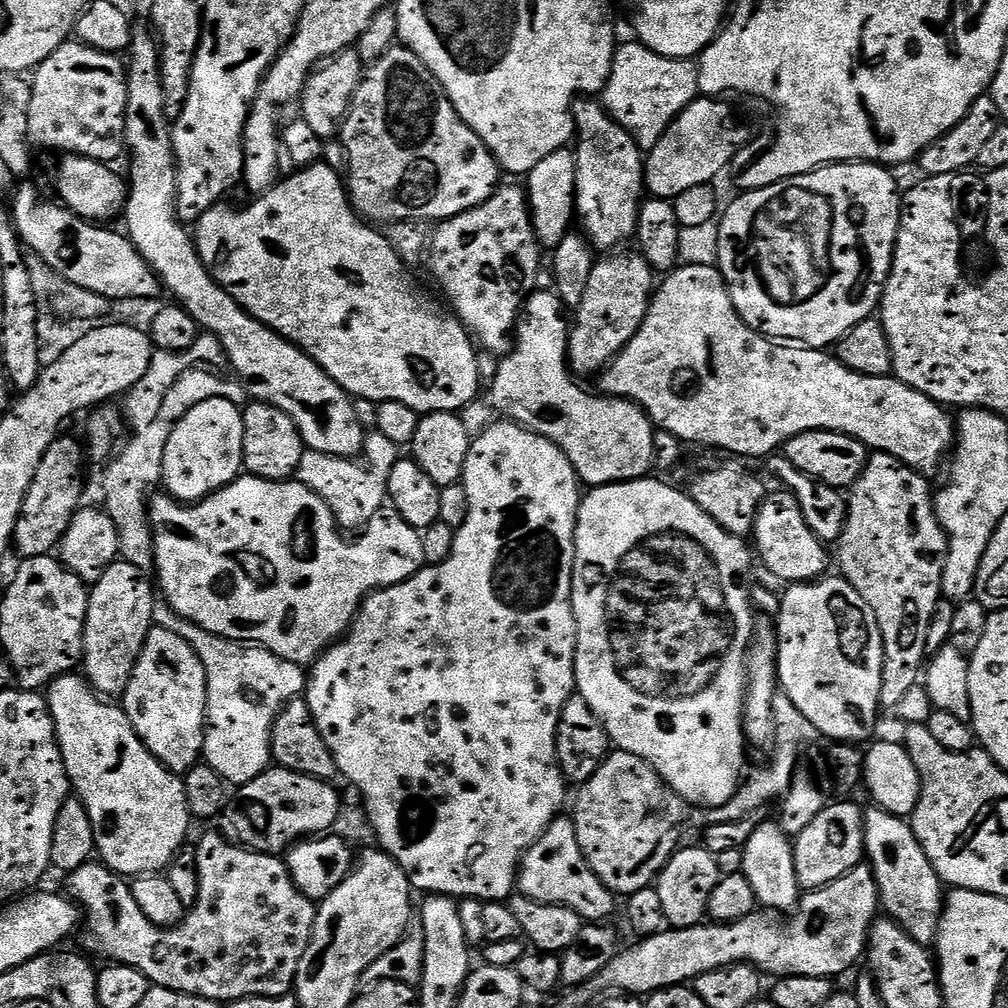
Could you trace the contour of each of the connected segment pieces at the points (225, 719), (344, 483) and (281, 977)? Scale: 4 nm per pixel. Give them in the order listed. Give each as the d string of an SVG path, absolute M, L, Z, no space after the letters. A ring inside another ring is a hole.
M157 599L152 615L152 623L162 630L170 630L178 634L198 654L204 667L208 683L208 710L204 730L203 759L229 785L249 784L258 778L273 763L271 734L276 716L291 700L299 697L306 688L306 672L294 662L288 662L269 648L261 648L258 644L250 644L239 640L227 640L225 636L215 636L202 630L194 622L183 620L177 612L172 611L168 601Z
M372 430L365 435L362 445L362 457L345 458L343 455L328 456L325 452L305 451L300 459L298 469L299 483L308 487L311 492L317 492L335 516L337 525L341 529L363 529L376 517L376 513L385 507L388 500L388 483L390 470L402 458L401 449L386 434L379 430Z
M219 830L206 833L196 844L196 880L200 883L200 889L196 892L196 905L193 908L191 905L190 911L185 915L183 922L176 924L173 928L159 928L157 924L150 922L150 918L146 918L146 914L142 914L142 910L134 898L131 883L125 877L112 871L103 862L83 864L78 870L67 873L66 880L68 880L67 895L86 913L88 944L98 955L105 956L105 961L113 964L125 964L142 974L146 974L149 985L174 990L182 994L190 994L191 996L201 996L207 1000L231 1002L234 1000L249 1000L251 996L261 996L273 1000L279 996L289 995L296 983L298 962L302 962L302 954L306 954L306 946L310 946L310 938L316 921L317 905L310 898L306 898L306 894L302 894L298 890L298 886L292 881L287 863L279 855L271 852L254 852L251 848L246 848L242 844L229 840Z

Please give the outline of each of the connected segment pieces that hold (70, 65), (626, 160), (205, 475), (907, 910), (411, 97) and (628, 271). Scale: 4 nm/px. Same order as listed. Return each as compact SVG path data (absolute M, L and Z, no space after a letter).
M66 42L50 54L35 69L36 81L31 81L32 97L29 106L29 132L27 139L40 148L53 148L59 154L85 156L91 160L116 162L125 155L124 115L128 101L126 64L119 55L102 52L81 42Z
M577 98L574 103L572 103L572 119L574 121L575 127L578 129L578 139L574 144L574 151L576 154L576 207L574 209L575 219L578 221L578 228L580 224L579 231L583 233L589 244L592 245L593 249L600 254L608 254L613 250L619 249L620 243L623 240L628 240L637 235L638 225L640 223L640 206L642 203L642 195L640 196L640 191L643 193L645 191L646 185L644 182L644 166L646 163L645 157L642 155L642 150L636 145L636 139L632 137L625 130L617 120L612 117L609 112L604 109L603 103L596 98Z
M206 398L206 402L198 402L174 426L170 438L164 447L162 484L173 497L203 498L225 488L244 468L244 413L241 405L230 402L226 398Z
M869 808L864 812L864 851L867 863L872 863L870 876L878 889L879 903L891 919L908 931L910 938L925 946L935 945L946 899L941 878L926 858L907 819L892 816L883 808Z
M403 46L391 47L365 71L339 139L344 140L344 152L348 155L346 187L352 207L376 226L449 220L485 204L502 184L502 169L491 150L457 114L444 87L430 74L422 58Z
M639 251L623 252L605 255L593 263L580 306L575 309L574 323L571 325L566 345L566 363L577 377L595 377L603 373L618 353L632 341L634 334L638 334L648 313L648 306L652 303L653 268Z

